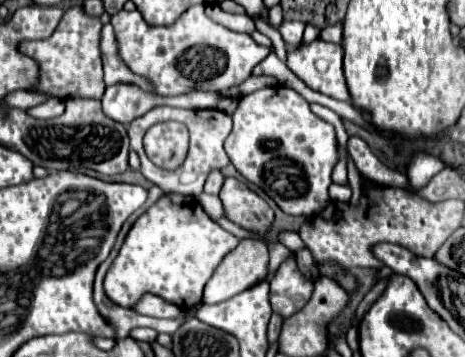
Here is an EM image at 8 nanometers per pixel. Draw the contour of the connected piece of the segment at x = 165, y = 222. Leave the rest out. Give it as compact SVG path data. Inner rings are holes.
M163 195L153 207L149 207L131 227L127 233L127 239L113 261L113 265L107 271L105 277L105 293L111 301L115 301L121 307L133 307L143 293L153 293L163 297L165 301L171 301L173 305L181 309L189 309L201 301L203 287L213 275L215 267L221 263L223 255L227 255L233 249L233 235L221 229L197 203L193 197L183 195Z

